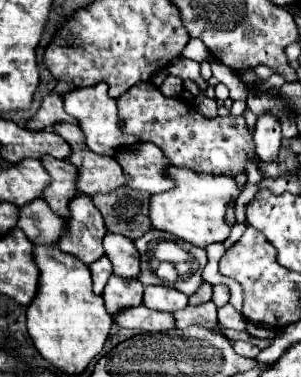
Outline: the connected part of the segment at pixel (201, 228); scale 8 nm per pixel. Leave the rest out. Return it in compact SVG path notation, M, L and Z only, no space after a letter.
M171 167L167 173L171 173L177 187L167 193L153 195L151 205L149 205L153 227L157 231L167 231L195 247L223 243L231 233L231 225L227 225L225 221L227 207L231 201L239 197L243 187L239 187L233 177L205 175L205 173L197 173L183 167Z

